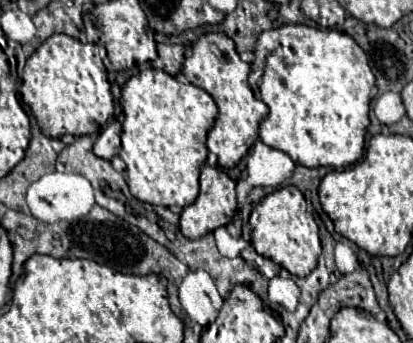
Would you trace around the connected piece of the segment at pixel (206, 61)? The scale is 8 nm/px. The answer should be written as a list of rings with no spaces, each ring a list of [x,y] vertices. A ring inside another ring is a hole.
[[[206,34],[192,46],[192,56],[184,60],[182,74],[190,84],[206,90],[214,98],[220,114],[208,132],[206,146],[212,154],[216,154],[220,168],[234,168],[258,140],[260,122],[268,116],[268,106],[258,100],[248,86],[250,66],[240,60],[234,42],[226,34]]]

